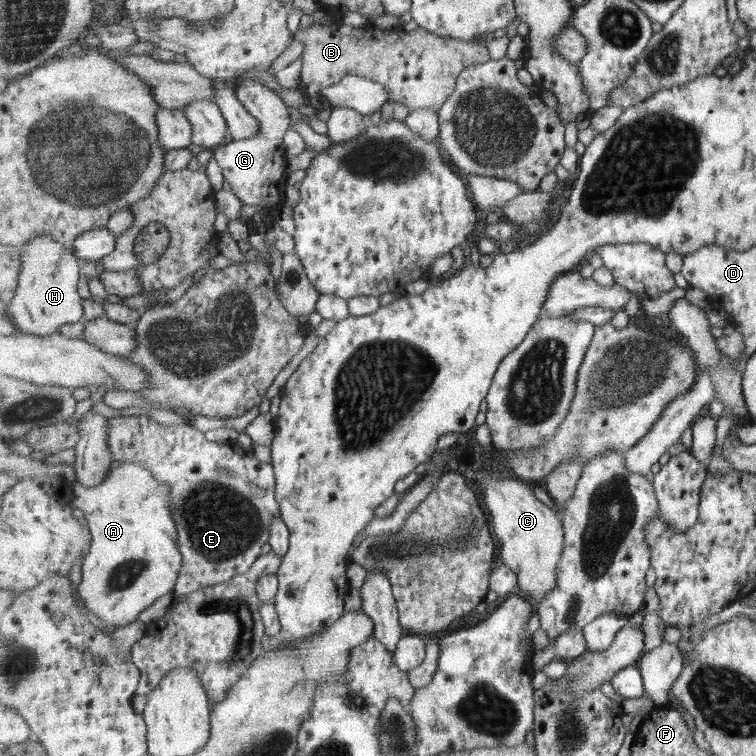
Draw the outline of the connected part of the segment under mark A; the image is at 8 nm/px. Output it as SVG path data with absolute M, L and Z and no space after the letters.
M127 461L118 467L113 465L109 474L105 477L105 480L97 486L85 486L79 480L75 480L73 485L73 505L76 506L77 509L81 509L87 516L87 521L89 522L88 526L91 530L91 538L93 538L91 551L89 551L89 555L87 555L82 562L82 578L77 592L86 602L86 605L104 620L105 624L114 624L117 627L127 626L127 624L135 622L137 616L139 616L141 612L145 612L149 606L153 606L161 596L174 593L177 579L179 579L182 566L184 566L183 554L181 554L181 550L179 550L179 532L177 532L177 524L175 524L175 518L173 518L173 512L171 512L172 504L170 502L172 502L172 486L169 483L157 480L152 470L149 470L141 463L130 463Z

